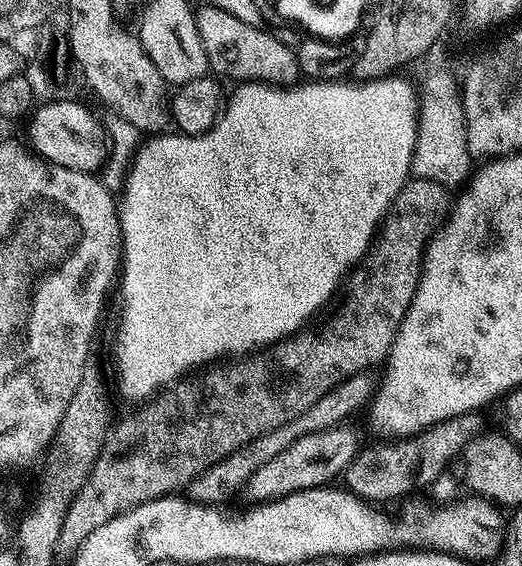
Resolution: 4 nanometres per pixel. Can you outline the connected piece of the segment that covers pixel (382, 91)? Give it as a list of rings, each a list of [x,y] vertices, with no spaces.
[[[400,76],[352,84],[356,86],[339,86],[338,83],[336,80],[320,80],[315,84],[304,84],[308,86],[296,84],[291,88],[267,84],[237,85],[233,94],[231,91],[220,118],[206,133],[164,132],[149,137],[136,151],[124,180],[124,199],[121,197],[118,202],[122,273],[118,278],[120,331],[116,334],[116,370],[120,373],[120,386],[126,393],[137,394],[140,400],[147,399],[165,384],[187,375],[188,366],[196,366],[199,362],[211,363],[217,356],[243,356],[295,334],[309,319],[319,315],[322,308],[327,307],[337,293],[341,279],[368,253],[380,223],[392,207],[392,201],[412,174],[418,94]]]

